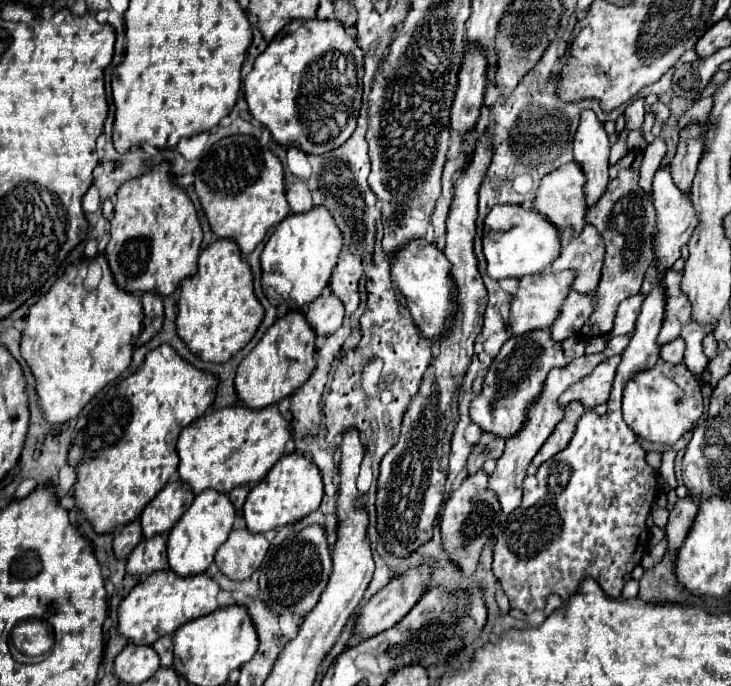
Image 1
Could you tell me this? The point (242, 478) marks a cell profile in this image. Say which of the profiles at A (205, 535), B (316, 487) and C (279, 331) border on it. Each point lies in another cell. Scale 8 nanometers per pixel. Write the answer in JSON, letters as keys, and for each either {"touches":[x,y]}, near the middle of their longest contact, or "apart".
{"A":{"touches":[213,490]},"B":{"touches":[267,472]},"C":{"touches":[254,408]}}

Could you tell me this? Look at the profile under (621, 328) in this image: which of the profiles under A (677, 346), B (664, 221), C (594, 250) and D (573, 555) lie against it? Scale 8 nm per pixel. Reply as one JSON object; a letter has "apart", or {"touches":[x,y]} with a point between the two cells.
{"A":"apart","B":"apart","C":"apart","D":{"touches":[637,316]}}

